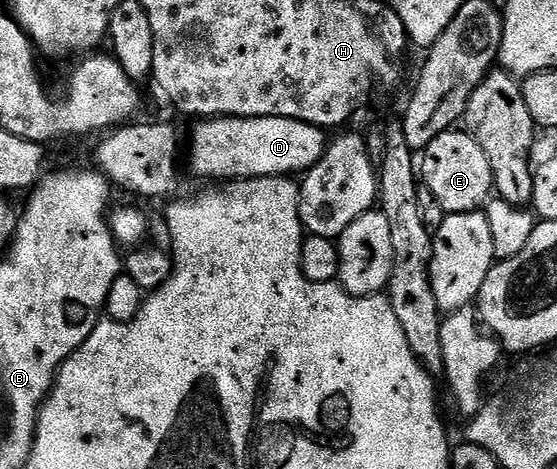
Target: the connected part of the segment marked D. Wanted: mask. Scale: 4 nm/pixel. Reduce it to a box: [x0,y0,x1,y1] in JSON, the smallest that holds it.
[191,118,329,180]

